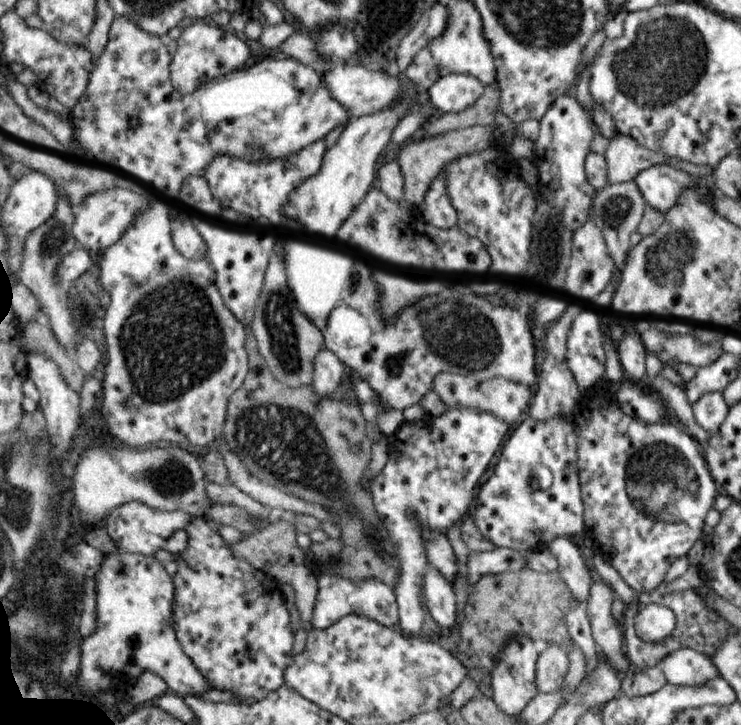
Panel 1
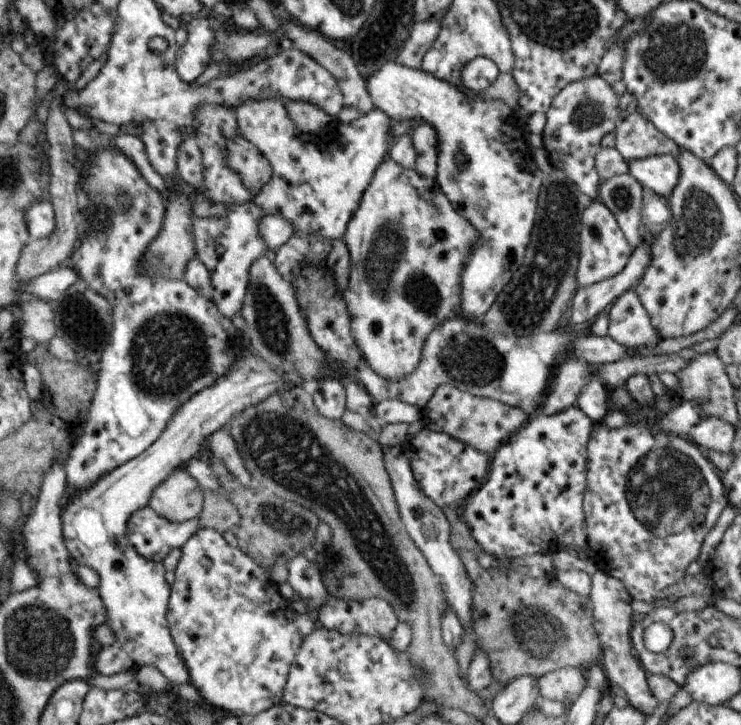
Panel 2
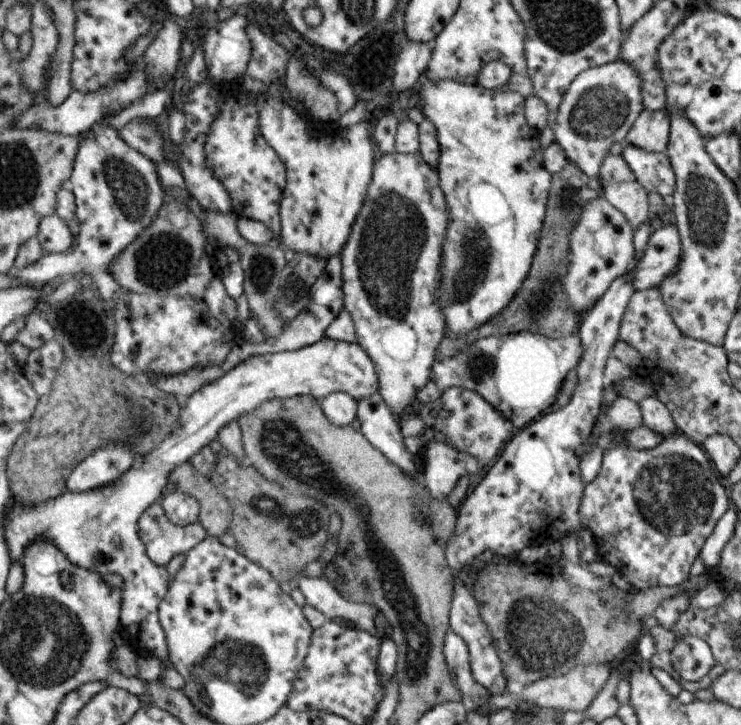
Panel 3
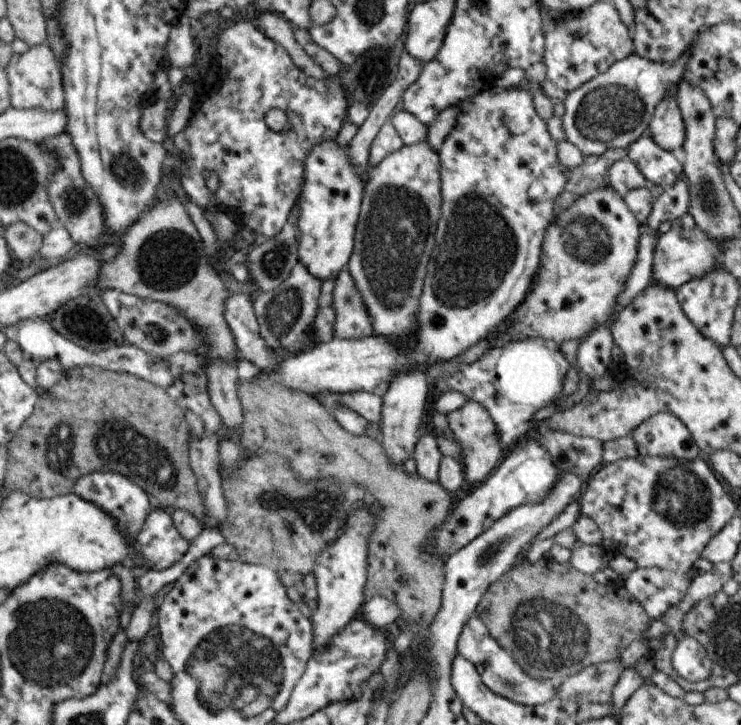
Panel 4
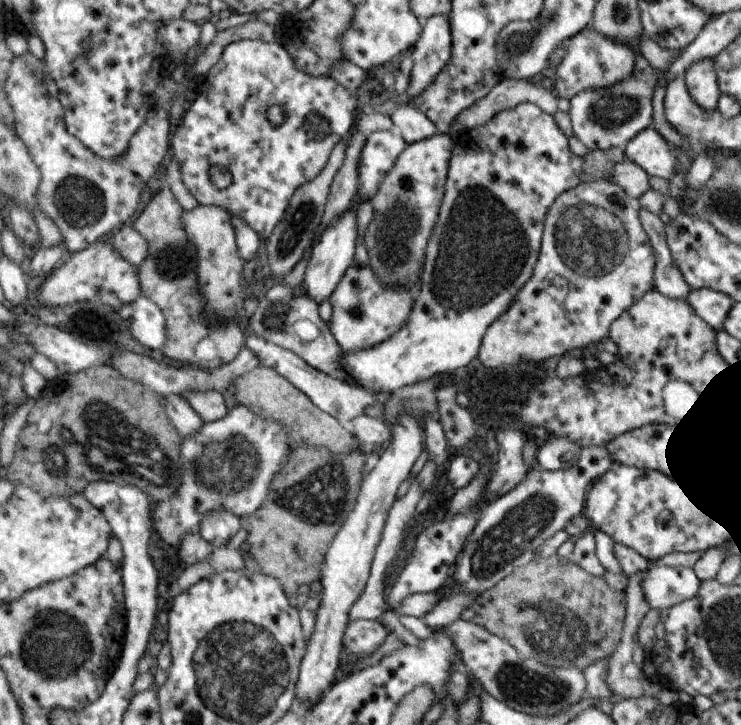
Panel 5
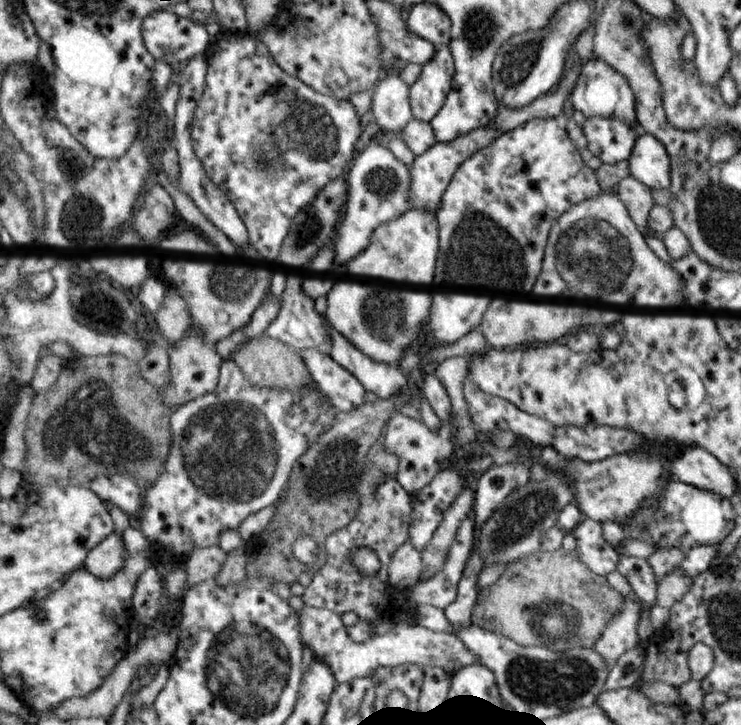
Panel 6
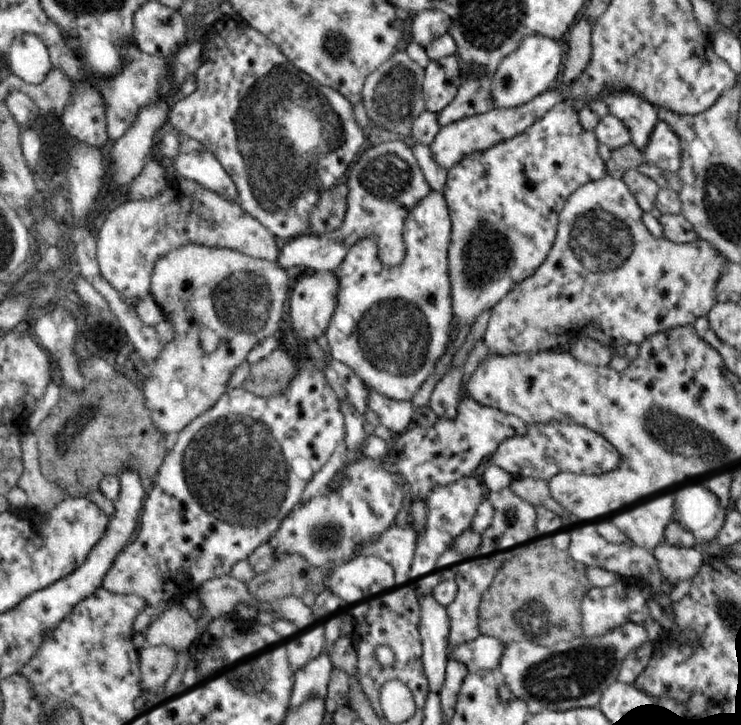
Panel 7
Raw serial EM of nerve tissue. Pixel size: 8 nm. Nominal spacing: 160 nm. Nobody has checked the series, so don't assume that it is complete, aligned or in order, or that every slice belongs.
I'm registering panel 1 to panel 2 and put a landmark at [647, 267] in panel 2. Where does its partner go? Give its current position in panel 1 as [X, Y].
[642, 283]

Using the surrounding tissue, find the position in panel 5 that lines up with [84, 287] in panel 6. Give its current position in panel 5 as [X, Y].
[82, 308]

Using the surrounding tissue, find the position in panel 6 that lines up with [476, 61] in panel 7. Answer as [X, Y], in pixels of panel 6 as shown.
[474, 72]

